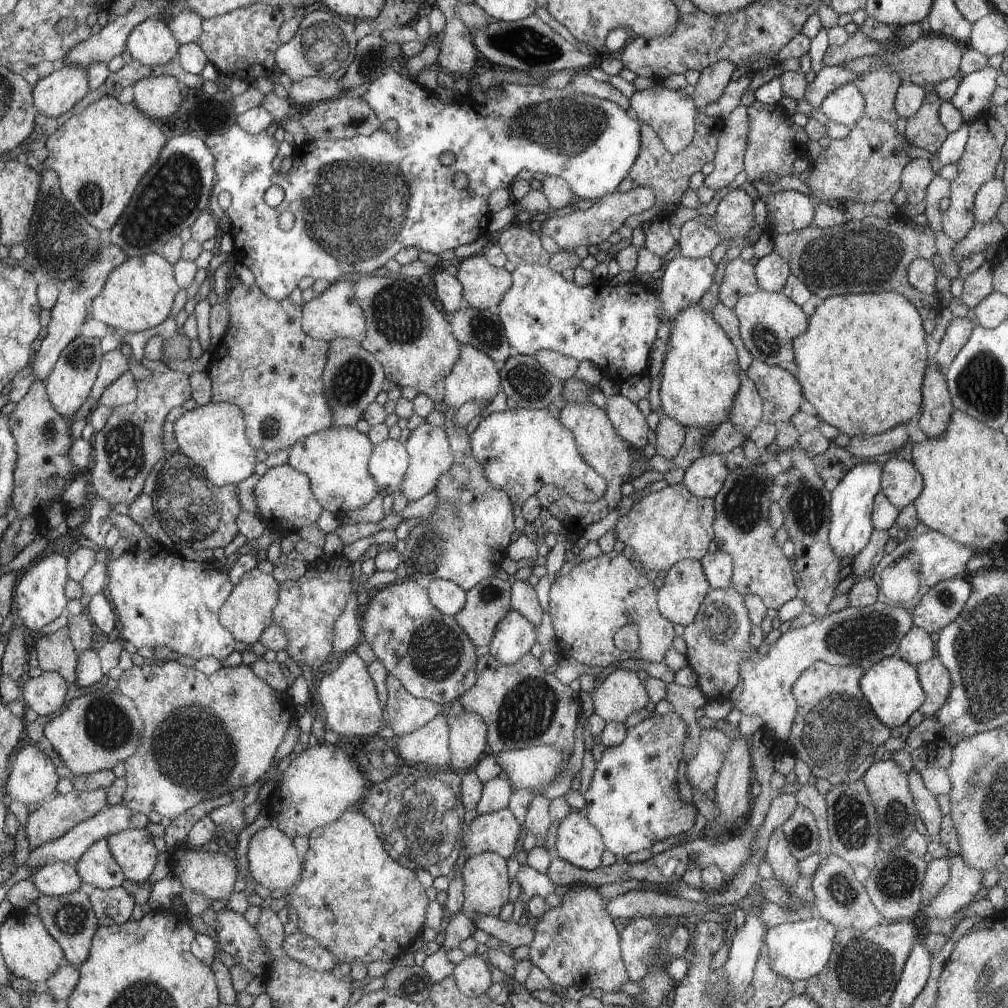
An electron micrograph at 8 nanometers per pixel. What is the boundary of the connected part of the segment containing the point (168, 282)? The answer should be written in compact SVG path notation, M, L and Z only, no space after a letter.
M162 254L133 257L108 276L101 294L92 300L90 317L118 332L144 332L154 329L168 318L176 292L178 284L174 280L174 266Z

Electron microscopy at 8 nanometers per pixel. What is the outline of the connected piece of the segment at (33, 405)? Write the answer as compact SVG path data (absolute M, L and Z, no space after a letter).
M34 382L22 401L16 403L10 418L10 430L17 440L17 467L14 470L13 507L20 519L38 514L54 496L64 490L64 484L74 478L74 462L70 460L70 422L58 414L50 402L45 382Z

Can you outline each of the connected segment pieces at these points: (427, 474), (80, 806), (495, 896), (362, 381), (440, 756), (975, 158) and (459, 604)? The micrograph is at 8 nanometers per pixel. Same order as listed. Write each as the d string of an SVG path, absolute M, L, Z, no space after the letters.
M426 422L410 432L406 446L409 452L410 465L409 469L406 470L404 480L402 480L402 494L408 501L416 501L429 494L434 486L437 486L438 478L441 478L442 474L452 468L454 453L450 446L448 430L444 427L432 426Z
M73 789L68 794L59 794L52 798L50 802L42 803L38 810L30 813L25 824L26 838L31 849L39 848L47 843L57 841L64 834L69 833L74 826L85 822L88 818L93 818L101 813L109 805L108 791L106 789L80 791Z
M494 852L474 854L461 869L464 880L462 911L472 919L474 914L499 917L508 902L506 860Z
M338 338L329 343L322 372L324 394L332 412L332 428L354 428L362 414L382 391L385 374L380 362L353 339Z
M439 715L414 733L398 737L394 752L408 765L432 764L437 769L450 764L448 724L446 717Z
M987 114L976 120L969 126L969 138L965 146L964 154L960 158L960 174L950 184L951 194L949 208L942 212L942 226L944 234L952 238L954 242L962 242L966 234L975 226L973 206L977 191L984 185L984 182L995 178L996 166L1001 160L1002 148L1006 141L1006 130L1004 126Z
M435 579L428 585L429 599L444 615L454 617L464 607L466 591L447 579Z

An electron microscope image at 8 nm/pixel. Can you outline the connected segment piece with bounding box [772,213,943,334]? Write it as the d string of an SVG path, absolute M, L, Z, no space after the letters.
M902 213L890 220L852 219L844 225L824 229L811 225L792 233L774 235L772 239L774 251L789 263L790 273L800 278L818 299L893 291L916 306L926 334L932 334L935 329L936 316L943 309L940 298L934 294L921 294L907 280L908 267L915 259L931 260L937 254L936 234L929 225L919 226Z

